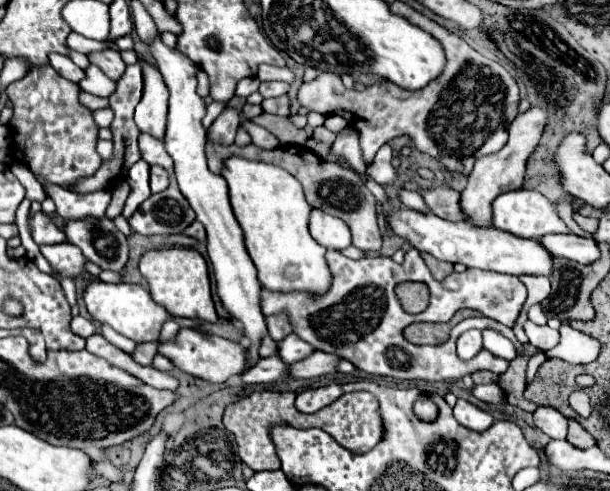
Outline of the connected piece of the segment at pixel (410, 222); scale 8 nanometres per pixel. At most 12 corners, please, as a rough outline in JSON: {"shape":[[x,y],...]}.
{"shape":[[413,209],[389,229],[439,261],[551,275],[535,239]]}

